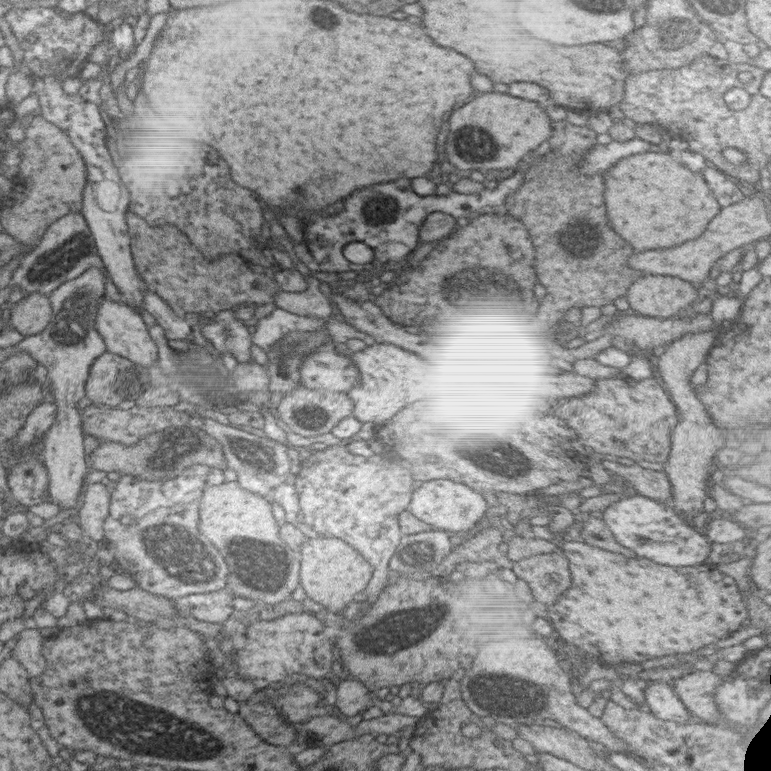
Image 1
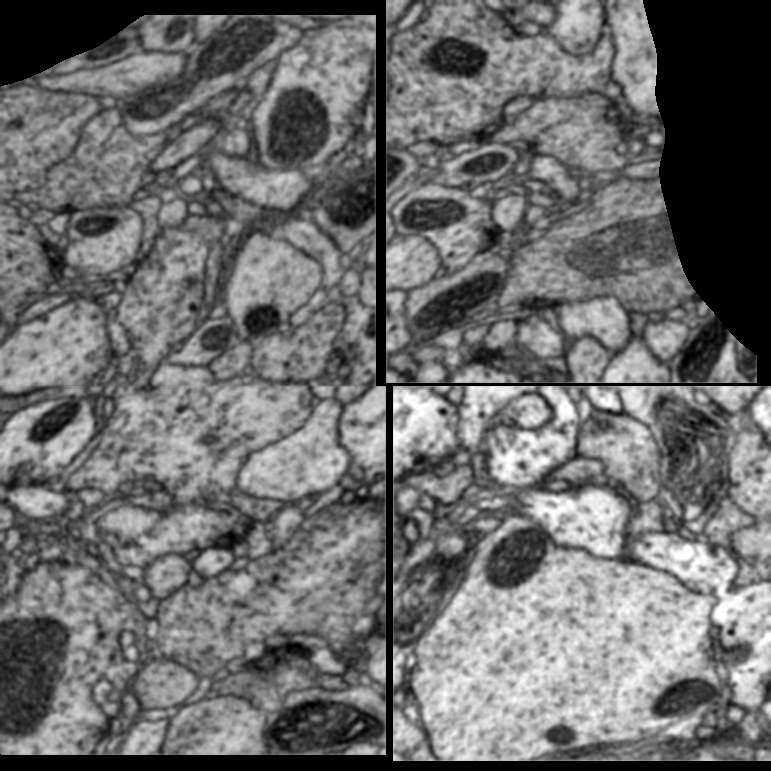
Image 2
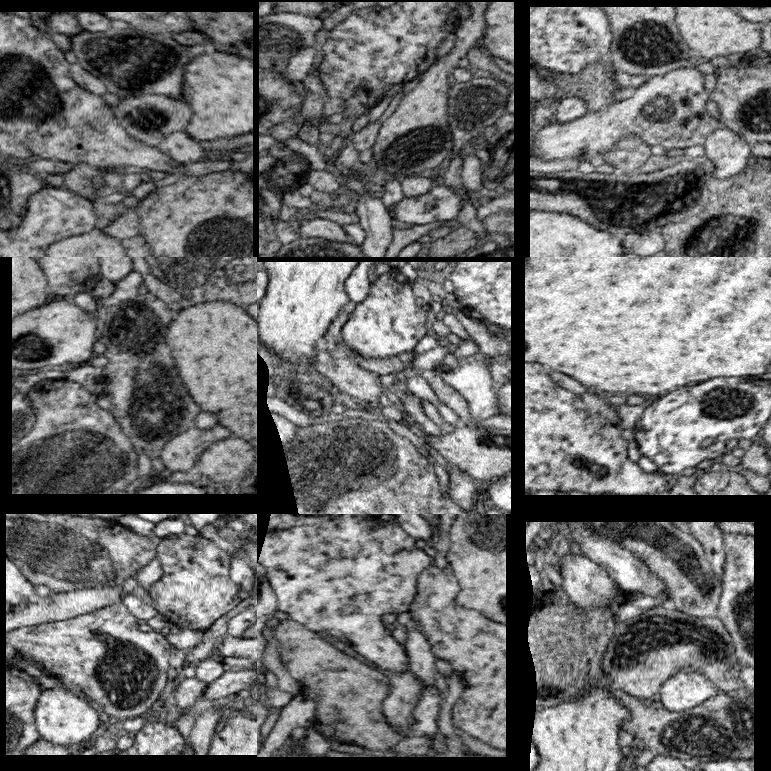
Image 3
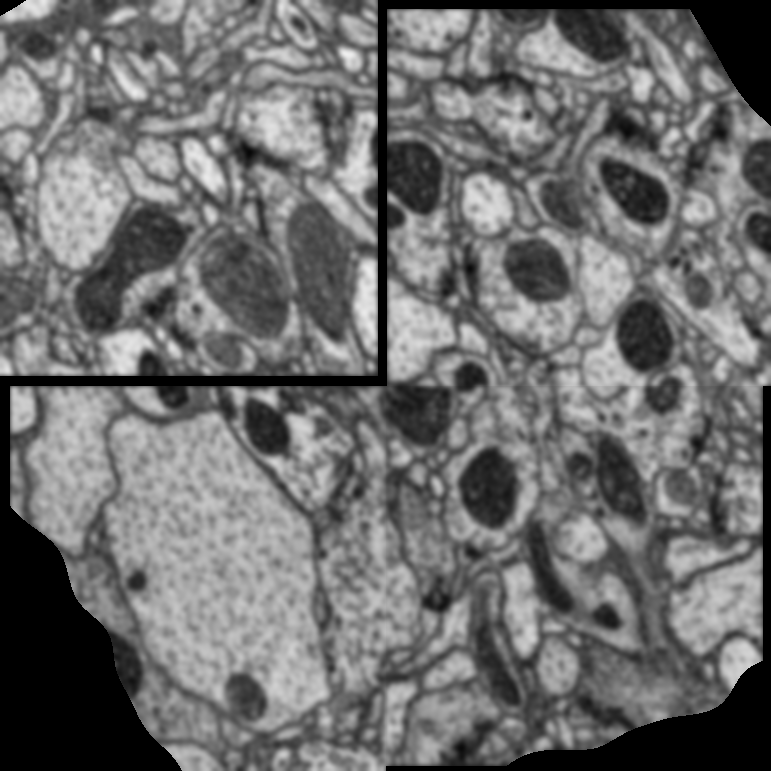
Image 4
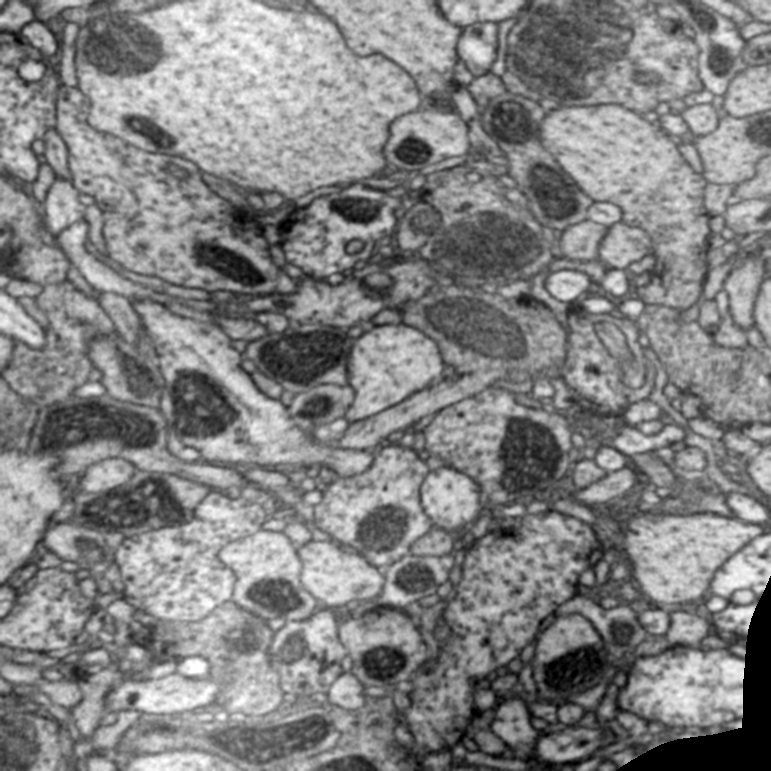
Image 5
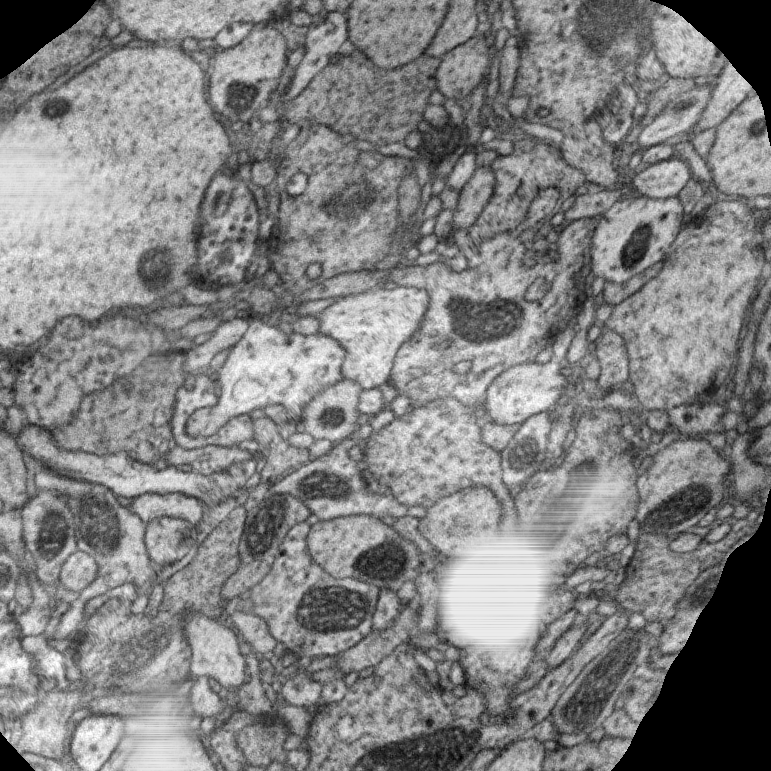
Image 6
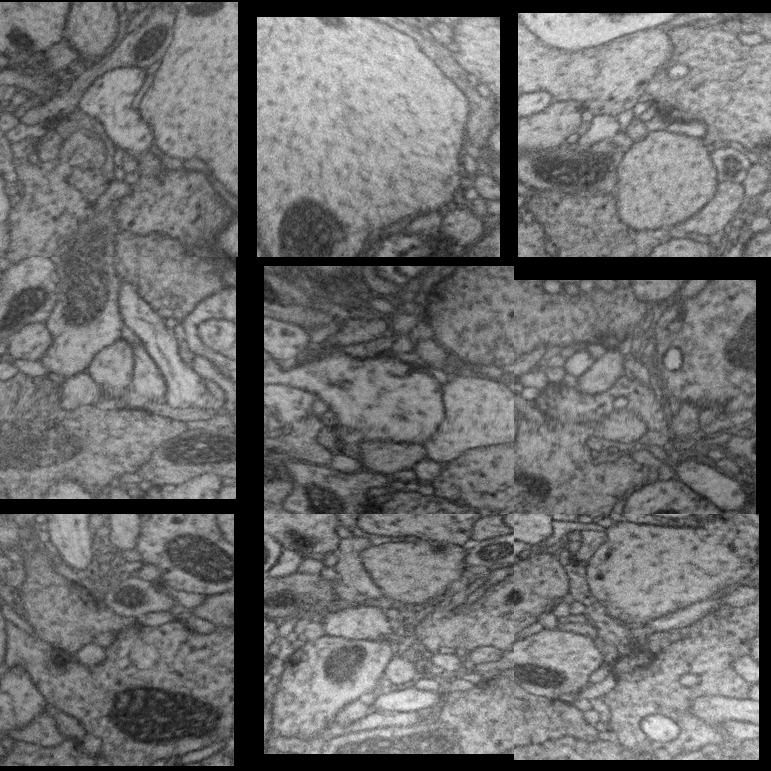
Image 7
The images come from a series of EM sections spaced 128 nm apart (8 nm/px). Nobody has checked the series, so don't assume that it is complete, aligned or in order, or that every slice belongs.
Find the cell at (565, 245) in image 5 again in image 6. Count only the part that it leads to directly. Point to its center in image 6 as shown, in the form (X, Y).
(460, 24)

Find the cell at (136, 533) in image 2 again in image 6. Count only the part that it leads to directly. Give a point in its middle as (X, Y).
(480, 310)

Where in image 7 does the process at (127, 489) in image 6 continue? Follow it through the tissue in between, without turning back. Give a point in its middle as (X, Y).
(186, 390)

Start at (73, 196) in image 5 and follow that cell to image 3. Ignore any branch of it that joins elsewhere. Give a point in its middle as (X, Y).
(405, 686)

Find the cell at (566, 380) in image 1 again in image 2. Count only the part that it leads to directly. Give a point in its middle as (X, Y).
(166, 575)

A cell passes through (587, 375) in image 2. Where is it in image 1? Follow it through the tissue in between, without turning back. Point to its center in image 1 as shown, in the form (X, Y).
(111, 379)

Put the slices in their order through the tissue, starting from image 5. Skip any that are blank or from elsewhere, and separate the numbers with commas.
5, 3, 4, 1, 6, 7, 2

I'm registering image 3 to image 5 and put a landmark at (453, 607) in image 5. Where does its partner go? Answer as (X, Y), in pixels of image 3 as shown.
(313, 68)

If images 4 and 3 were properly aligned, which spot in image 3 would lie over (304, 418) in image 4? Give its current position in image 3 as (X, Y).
(720, 438)

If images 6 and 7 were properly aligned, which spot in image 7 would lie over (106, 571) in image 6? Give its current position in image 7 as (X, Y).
(43, 356)

